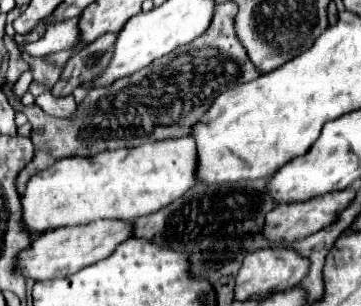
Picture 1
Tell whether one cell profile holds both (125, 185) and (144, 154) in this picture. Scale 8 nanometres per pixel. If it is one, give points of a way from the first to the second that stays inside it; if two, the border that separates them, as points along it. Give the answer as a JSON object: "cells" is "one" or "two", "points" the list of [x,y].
{"cells":"one","points":[[137,174]]}

